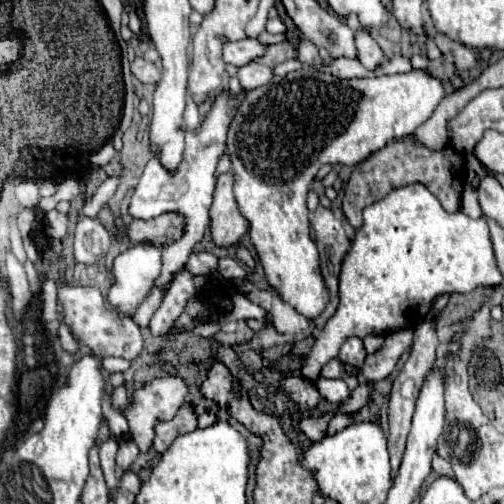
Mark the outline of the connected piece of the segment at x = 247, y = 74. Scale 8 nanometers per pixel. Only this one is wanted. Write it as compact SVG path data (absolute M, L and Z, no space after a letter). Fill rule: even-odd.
M250 62L242 68L238 68L238 80L246 90L268 84L272 80L272 76L274 76L274 70L270 66L258 64L258 62Z

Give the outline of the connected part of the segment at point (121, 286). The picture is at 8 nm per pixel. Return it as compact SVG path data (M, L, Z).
M136 244L114 260L116 284L108 292L120 316L132 316L160 274L160 246Z

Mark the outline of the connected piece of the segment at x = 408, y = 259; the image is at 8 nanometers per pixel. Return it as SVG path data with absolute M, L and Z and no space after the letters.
M410 184L404 188L392 190L386 198L374 202L364 208L364 224L356 232L350 254L346 254L342 262L340 274L340 304L336 314L326 322L322 334L316 338L316 344L302 366L302 376L316 382L320 376L320 368L338 356L342 342L348 336L364 338L368 334L390 334L400 328L412 328L420 324L432 300L438 294L452 292L472 292L478 286L498 286L502 282L502 274L494 262L494 250L488 234L488 224L484 218L470 218L462 212L446 212L438 198L426 190L422 184Z

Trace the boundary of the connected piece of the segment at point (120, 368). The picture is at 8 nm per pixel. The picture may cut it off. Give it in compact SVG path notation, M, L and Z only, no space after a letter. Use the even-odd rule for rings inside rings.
M104 358L102 364L108 372L126 372L126 368L130 368L132 362L124 360L124 358Z

